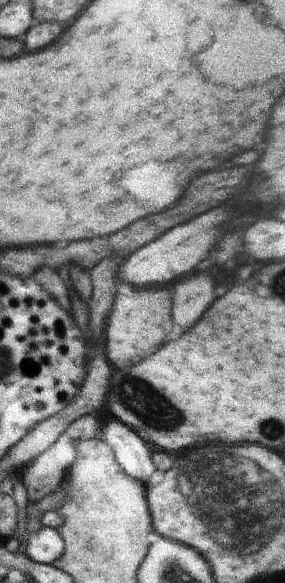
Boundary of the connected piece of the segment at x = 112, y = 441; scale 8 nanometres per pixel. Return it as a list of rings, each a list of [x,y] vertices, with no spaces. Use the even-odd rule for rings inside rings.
[[[107,417],[107,420],[103,421],[101,424],[103,439],[113,449],[121,468],[129,476],[145,482],[156,470],[148,443],[117,420],[110,420]]]

